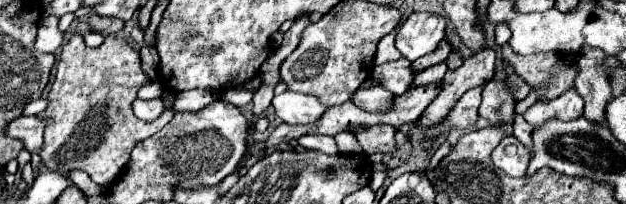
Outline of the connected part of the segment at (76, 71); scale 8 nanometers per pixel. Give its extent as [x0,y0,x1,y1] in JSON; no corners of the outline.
[39,31,173,185]

